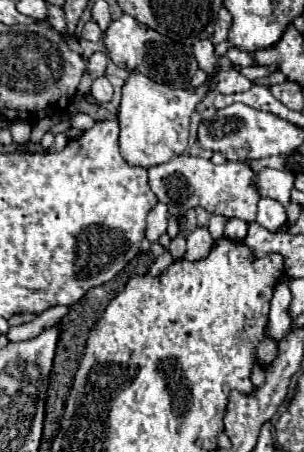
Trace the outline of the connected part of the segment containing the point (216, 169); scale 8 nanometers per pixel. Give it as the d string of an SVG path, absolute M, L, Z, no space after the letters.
M179 155L163 165L155 165L149 169L149 185L161 203L169 207L171 219L167 227L167 235L173 239L177 235L177 215L187 213L191 207L203 207L211 215L221 215L225 219L239 217L245 221L255 221L257 201L261 199L259 189L255 185L255 171L245 161L225 161L223 165L213 165L209 159Z

